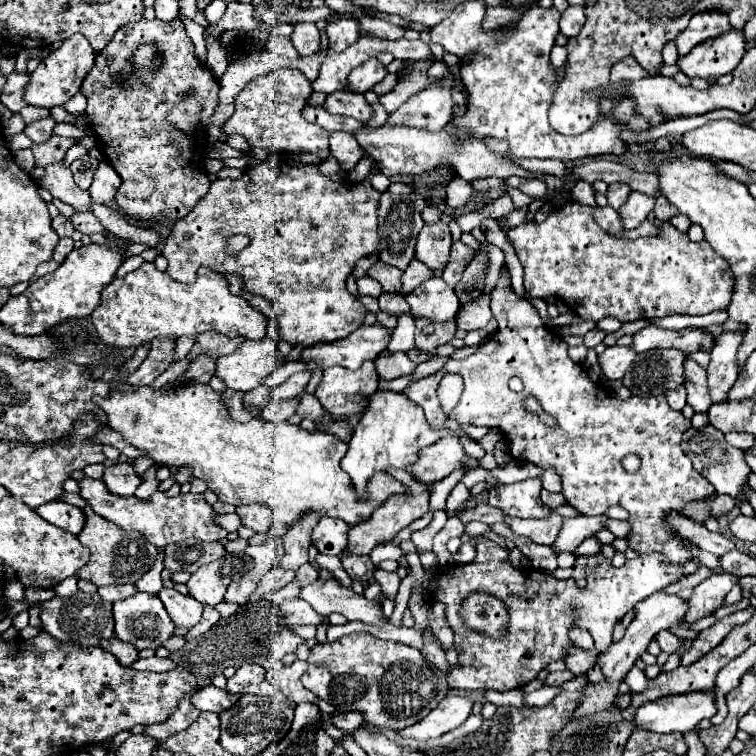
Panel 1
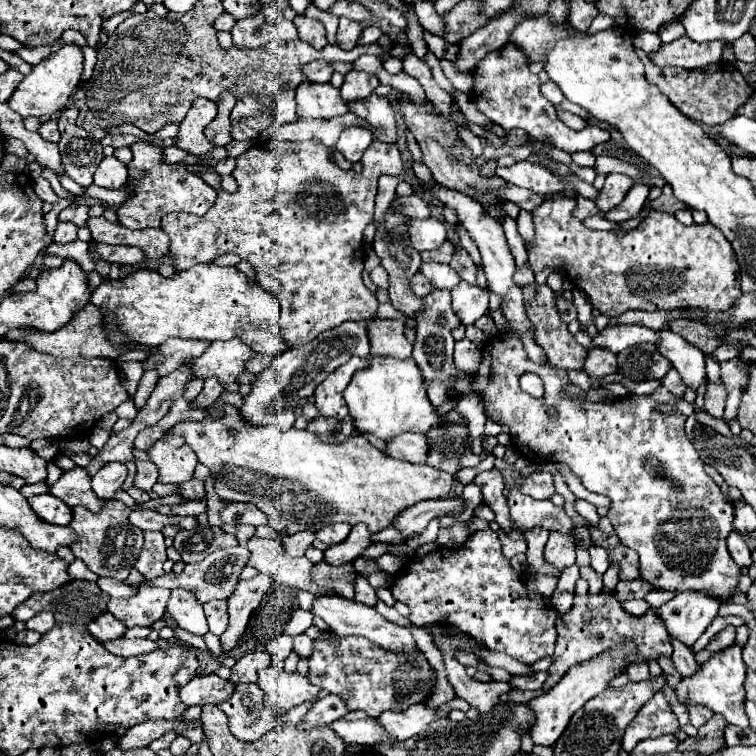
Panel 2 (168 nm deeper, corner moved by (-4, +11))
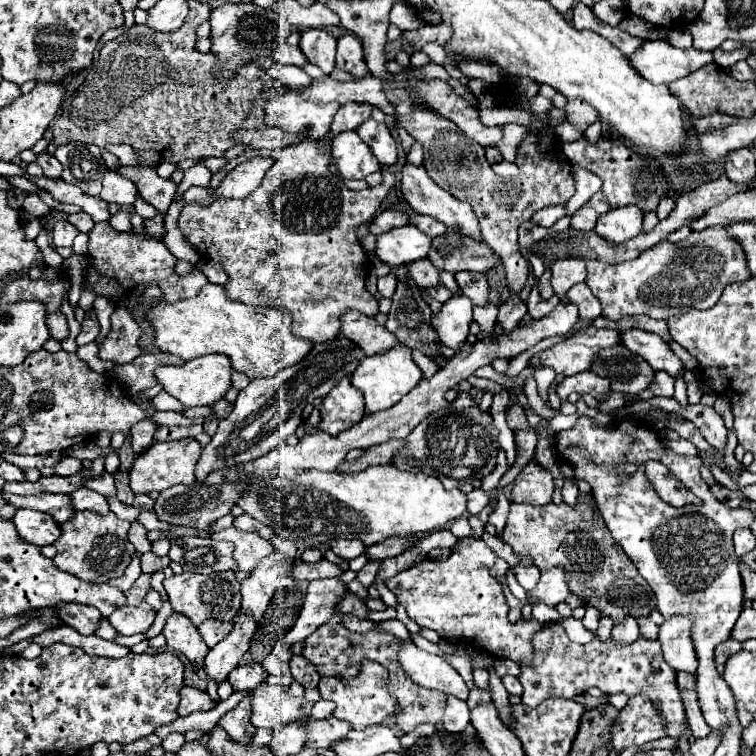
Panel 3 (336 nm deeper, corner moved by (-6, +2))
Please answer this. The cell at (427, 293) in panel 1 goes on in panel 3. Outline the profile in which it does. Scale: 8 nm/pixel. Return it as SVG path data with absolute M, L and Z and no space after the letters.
M428 258L412 262L412 264L406 264L406 272L410 272L410 278L420 288L430 288L430 286L438 286L440 284L438 268L434 268Z

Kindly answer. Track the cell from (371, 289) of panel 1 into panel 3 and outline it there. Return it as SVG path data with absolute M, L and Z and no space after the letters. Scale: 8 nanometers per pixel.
M388 274L388 276L384 276L384 278L378 280L378 292L380 292L384 298L392 298L394 290L396 290L396 278L394 278L392 274Z

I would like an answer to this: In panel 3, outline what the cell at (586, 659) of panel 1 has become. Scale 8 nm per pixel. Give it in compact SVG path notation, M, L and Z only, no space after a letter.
M548 624L540 630L540 634L534 634L534 662L530 662L530 666L520 666L520 676L518 676L524 692L522 692L522 704L534 708L538 706L542 700L546 698L574 698L576 694L586 692L590 686L600 688L604 694L628 694L628 696L636 696L642 694L644 698L650 698L650 702L654 702L654 706L658 710L662 710L666 722L668 722L668 734L670 738L676 740L678 746L678 738L686 732L688 724L686 724L686 712L682 706L682 698L680 692L676 688L676 672L672 666L666 664L664 656L662 656L662 648L658 642L648 642L644 638L638 638L634 644L630 646L618 646L612 640L600 642L596 636L590 644L580 646L568 640L564 628L560 624Z

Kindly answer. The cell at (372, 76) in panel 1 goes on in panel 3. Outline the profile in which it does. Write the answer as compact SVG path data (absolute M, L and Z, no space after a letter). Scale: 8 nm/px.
M348 102L344 108L338 110L338 114L332 120L332 134L340 134L346 130L356 130L366 118L370 118L372 108L368 104L356 104Z

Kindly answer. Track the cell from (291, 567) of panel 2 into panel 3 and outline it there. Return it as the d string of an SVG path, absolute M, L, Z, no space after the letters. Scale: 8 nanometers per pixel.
M230 526L226 530L220 530L220 532L214 532L212 538L216 540L230 540L236 544L236 550L234 550L234 556L236 560L242 560L242 566L238 570L242 572L248 572L250 568L254 568L262 556L270 554L270 550L266 552L262 546L270 546L270 542L266 540L260 540L256 534L248 534L248 532L238 532L238 528Z

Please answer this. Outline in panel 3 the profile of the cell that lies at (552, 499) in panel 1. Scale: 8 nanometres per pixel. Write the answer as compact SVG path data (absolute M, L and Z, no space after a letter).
M532 458L514 480L508 498L510 502L542 506L552 502L552 492L554 492L554 476L548 470L544 470L536 462L536 458Z

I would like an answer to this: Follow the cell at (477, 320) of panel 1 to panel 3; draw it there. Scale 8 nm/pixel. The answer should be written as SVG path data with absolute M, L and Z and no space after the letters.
M452 296L442 304L440 312L432 316L432 328L438 332L444 346L458 350L466 340L472 320L472 302L464 296Z

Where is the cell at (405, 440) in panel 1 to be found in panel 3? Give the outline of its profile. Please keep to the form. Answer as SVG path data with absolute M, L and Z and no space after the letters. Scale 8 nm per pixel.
M394 346L394 350L388 350L386 354L376 356L364 356L362 362L358 362L358 368L352 372L350 382L354 388L360 388L364 392L366 412L374 414L386 408L392 408L396 402L400 402L402 396L406 396L422 378L420 368L412 360L412 350L408 346Z

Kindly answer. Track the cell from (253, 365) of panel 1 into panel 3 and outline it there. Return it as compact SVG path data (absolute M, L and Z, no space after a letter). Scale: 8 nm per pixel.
M210 354L210 356L194 358L182 366L160 366L154 370L154 376L156 376L158 384L162 386L162 390L168 392L170 396L174 396L176 400L180 400L182 406L186 406L186 408L208 406L208 404L220 400L226 394L226 390L230 388L230 374L232 374L230 360L222 354Z

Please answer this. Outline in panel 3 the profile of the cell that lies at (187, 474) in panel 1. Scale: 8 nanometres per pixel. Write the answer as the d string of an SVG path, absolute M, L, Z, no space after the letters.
M192 438L174 440L174 442L154 442L146 452L138 454L136 462L130 468L130 488L134 494L150 494L152 490L162 492L176 484L192 484L194 466L200 458L200 444Z

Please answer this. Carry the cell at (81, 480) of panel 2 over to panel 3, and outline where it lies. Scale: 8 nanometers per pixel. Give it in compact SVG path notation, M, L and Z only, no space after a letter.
M2 492L2 498L6 498L6 504L12 504L16 508L30 508L38 512L50 514L56 522L66 522L74 516L72 502L68 494L36 494L36 496L16 496Z

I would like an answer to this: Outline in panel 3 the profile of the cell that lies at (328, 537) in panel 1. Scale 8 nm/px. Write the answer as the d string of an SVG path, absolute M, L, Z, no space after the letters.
M338 538L338 540L332 542L332 552L336 556L344 558L344 560L352 560L352 558L364 554L364 550L366 550L364 544L358 542L358 540L342 540L342 538Z

